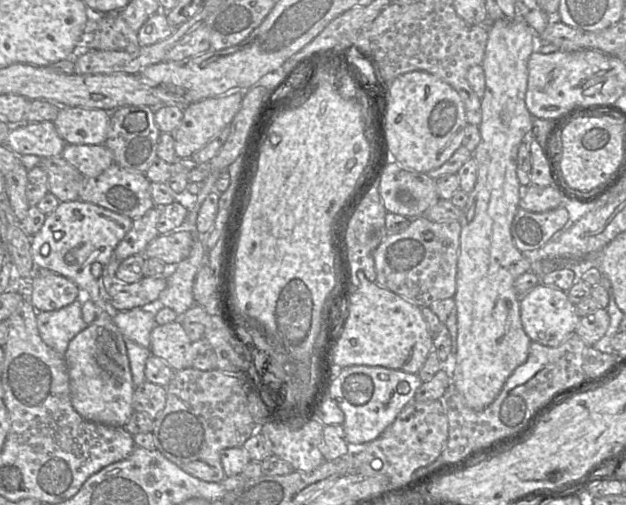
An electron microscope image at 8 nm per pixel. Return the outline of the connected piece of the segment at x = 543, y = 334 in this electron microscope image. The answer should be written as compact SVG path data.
M542 283L520 296L520 317L523 329L531 342L547 347L561 345L571 334L575 333L581 318L576 312L576 305L569 300L567 291Z

